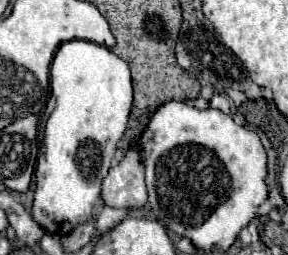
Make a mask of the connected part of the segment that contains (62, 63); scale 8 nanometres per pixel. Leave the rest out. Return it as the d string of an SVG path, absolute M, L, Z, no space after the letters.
M71 40L59 46L51 62L49 84L55 96L55 110L43 134L47 168L37 168L31 214L47 232L65 236L97 212L101 182L111 168L113 152L127 128L133 88L129 66L109 48L87 40Z

